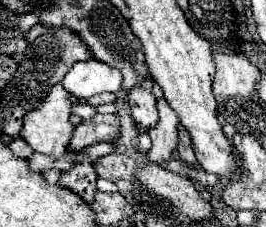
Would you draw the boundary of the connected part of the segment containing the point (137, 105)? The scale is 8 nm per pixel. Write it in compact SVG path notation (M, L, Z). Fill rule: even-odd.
M153 78L145 80L145 84L141 84L141 88L133 88L133 92L129 92L131 116L133 116L133 122L139 128L139 132L147 132L159 120L157 100L151 92L151 86L153 86Z

